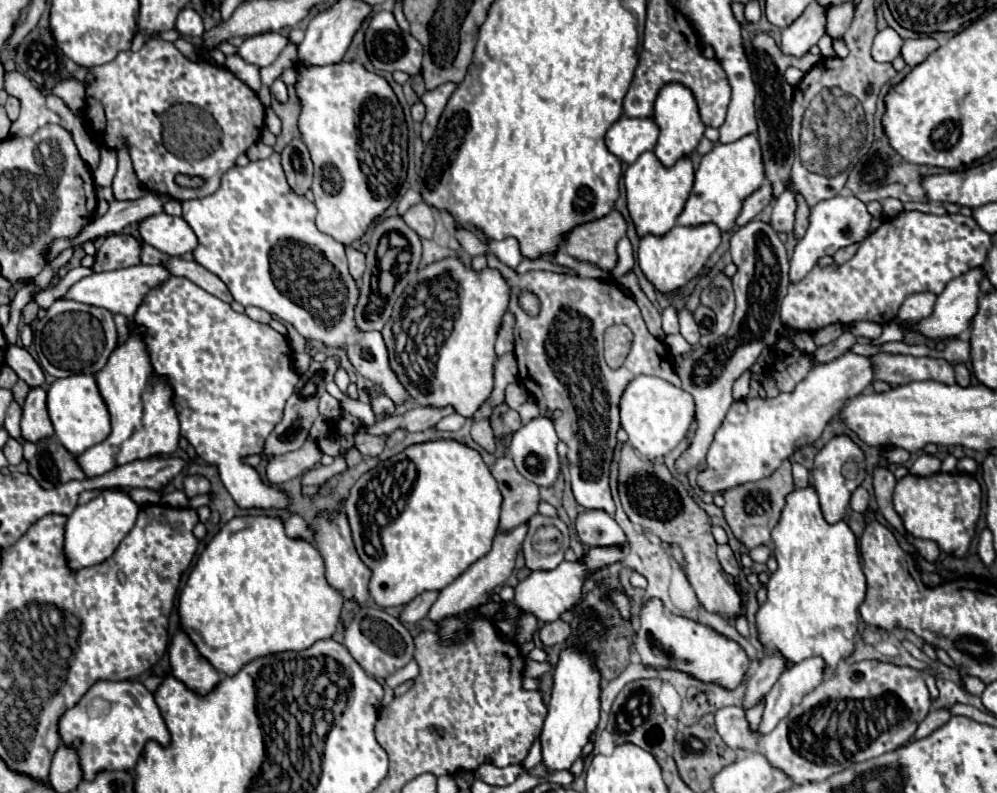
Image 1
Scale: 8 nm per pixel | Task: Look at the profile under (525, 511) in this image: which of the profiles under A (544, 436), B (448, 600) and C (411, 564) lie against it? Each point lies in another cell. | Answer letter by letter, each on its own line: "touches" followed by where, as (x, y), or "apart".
A: touches (521, 474)
B: touches (513, 527)
C: touches (499, 492)

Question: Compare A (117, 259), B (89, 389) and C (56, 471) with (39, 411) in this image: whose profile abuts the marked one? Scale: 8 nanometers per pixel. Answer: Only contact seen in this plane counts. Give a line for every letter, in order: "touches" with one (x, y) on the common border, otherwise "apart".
A: apart
B: touches (48, 412)
C: touches (44, 438)

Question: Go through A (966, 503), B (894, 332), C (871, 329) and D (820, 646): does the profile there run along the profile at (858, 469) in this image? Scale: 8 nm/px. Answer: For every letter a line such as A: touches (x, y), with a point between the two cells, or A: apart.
A: apart
B: apart
C: apart
D: touches (821, 507)

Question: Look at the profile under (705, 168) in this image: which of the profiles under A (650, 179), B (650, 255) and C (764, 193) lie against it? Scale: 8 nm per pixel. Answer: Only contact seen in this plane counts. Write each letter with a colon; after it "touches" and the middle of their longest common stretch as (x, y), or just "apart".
A: touches (686, 198)
B: touches (701, 223)
C: touches (743, 201)

